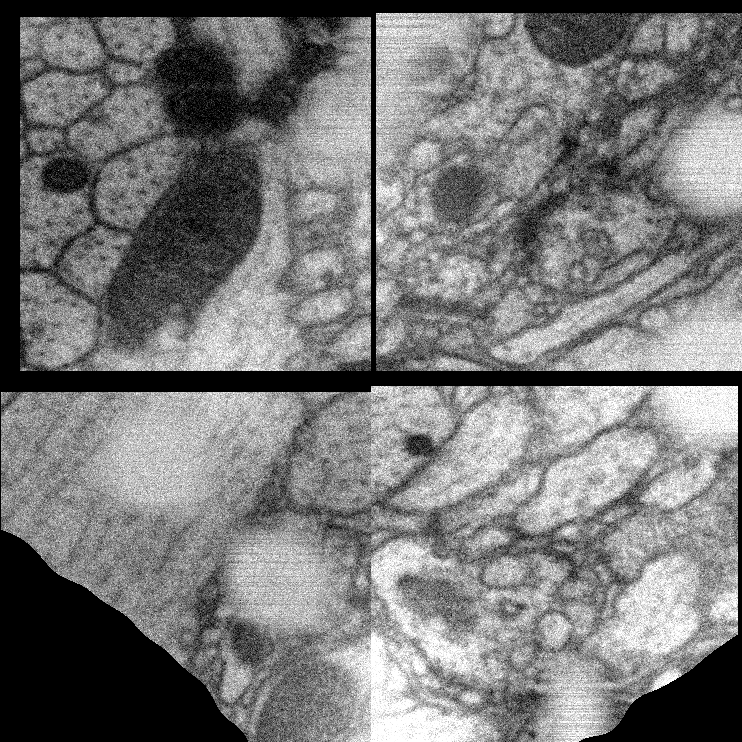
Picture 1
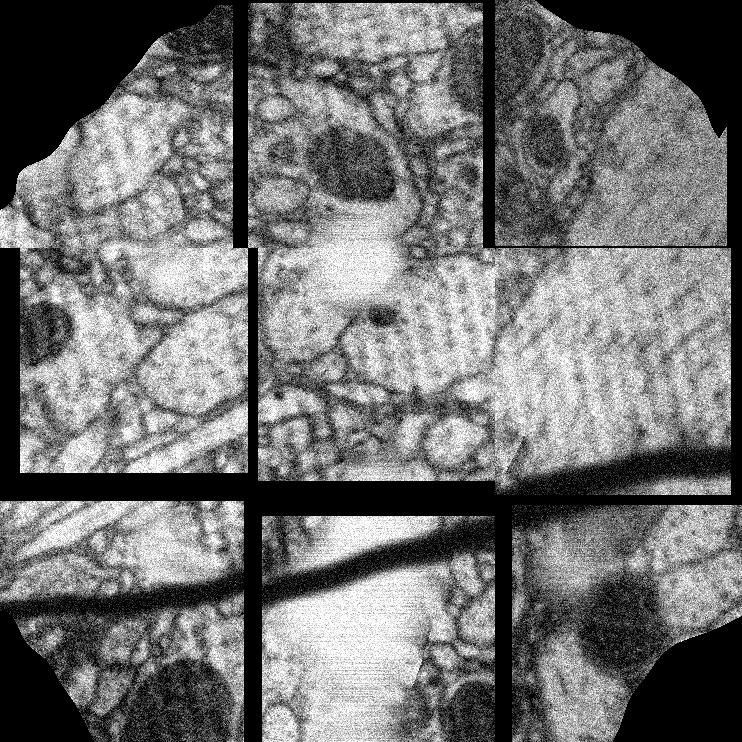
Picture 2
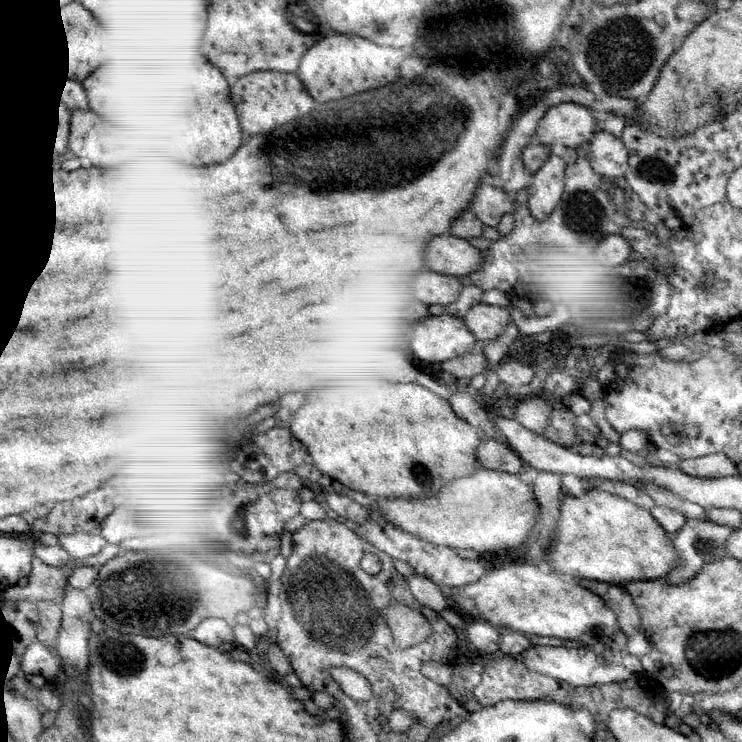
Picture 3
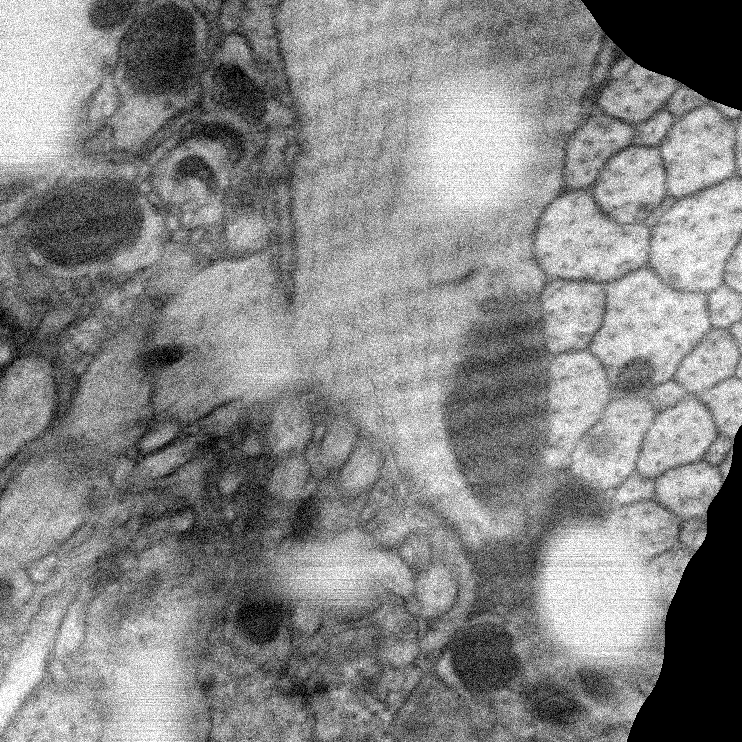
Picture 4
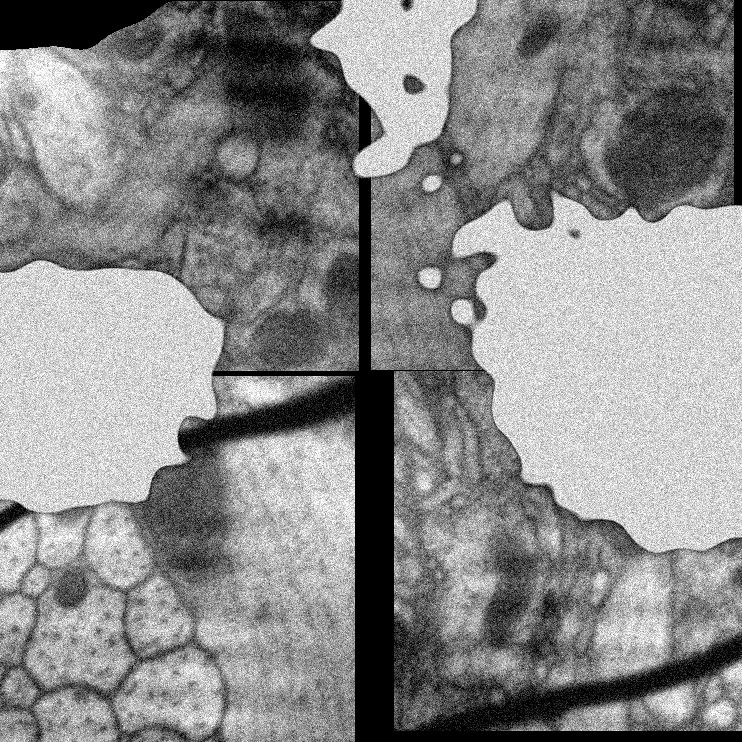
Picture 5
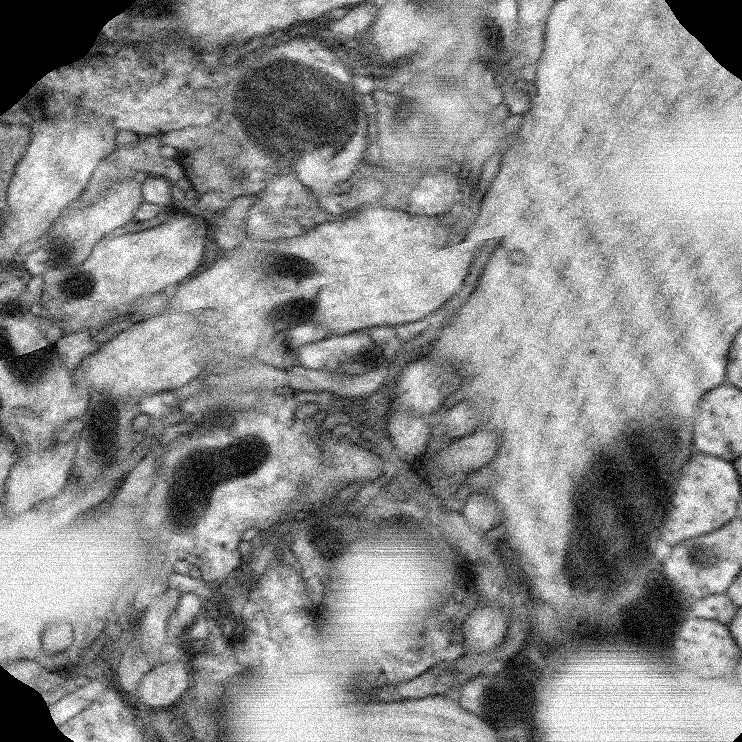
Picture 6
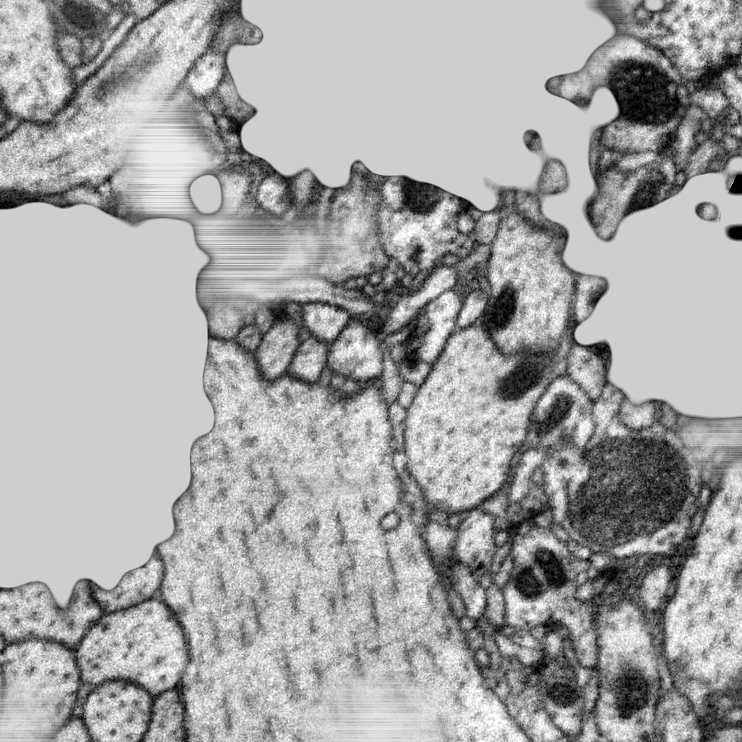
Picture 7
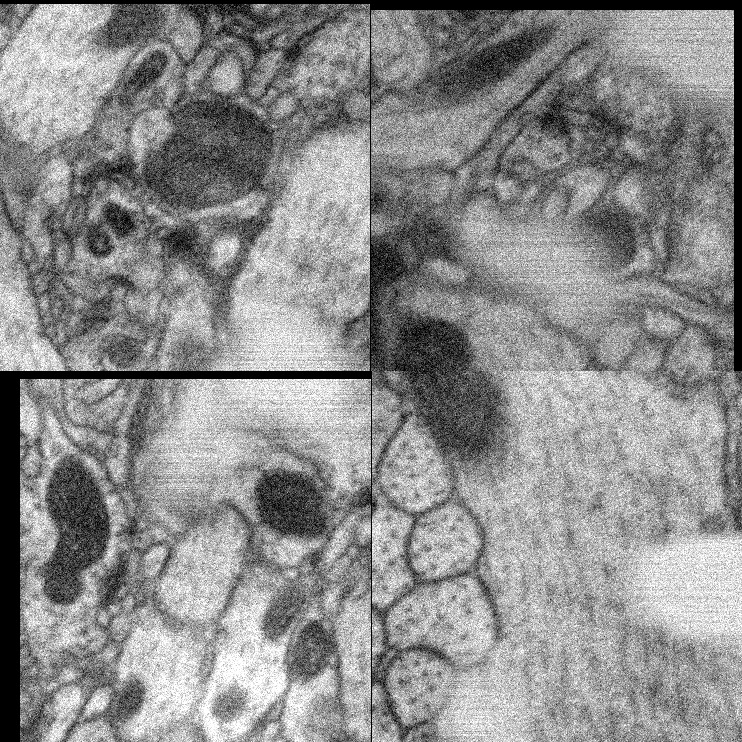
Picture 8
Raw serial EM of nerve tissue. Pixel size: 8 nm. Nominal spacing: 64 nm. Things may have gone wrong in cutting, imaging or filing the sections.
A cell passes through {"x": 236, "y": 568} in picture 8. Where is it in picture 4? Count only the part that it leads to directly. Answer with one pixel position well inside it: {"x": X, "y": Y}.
{"x": 46, "y": 498}

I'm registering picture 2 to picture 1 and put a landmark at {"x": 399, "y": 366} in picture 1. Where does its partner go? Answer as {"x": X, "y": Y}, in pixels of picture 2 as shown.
{"x": 408, "y": 397}

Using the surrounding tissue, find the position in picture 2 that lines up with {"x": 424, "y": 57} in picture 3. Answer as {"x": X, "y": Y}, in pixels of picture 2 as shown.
{"x": 639, "y": 580}

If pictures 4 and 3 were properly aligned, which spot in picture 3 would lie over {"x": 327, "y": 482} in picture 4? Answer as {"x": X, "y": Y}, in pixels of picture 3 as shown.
{"x": 484, "y": 283}

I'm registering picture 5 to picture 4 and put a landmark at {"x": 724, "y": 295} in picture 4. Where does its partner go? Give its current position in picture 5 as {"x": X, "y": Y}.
{"x": 25, "y": 699}

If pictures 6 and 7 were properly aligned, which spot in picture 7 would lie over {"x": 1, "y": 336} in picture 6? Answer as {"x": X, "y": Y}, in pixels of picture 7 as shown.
{"x": 653, "y": 122}

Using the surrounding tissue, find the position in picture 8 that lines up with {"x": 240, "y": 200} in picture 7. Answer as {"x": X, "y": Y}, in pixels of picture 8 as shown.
{"x": 594, "y": 199}

